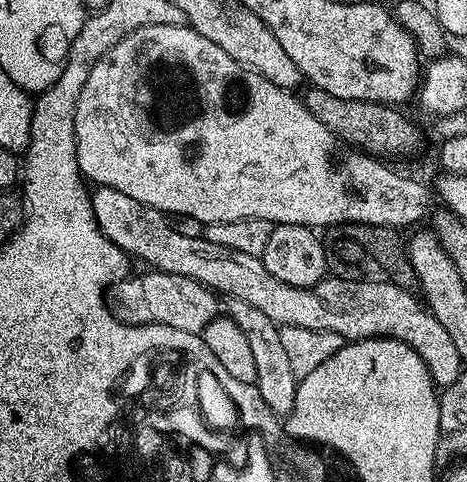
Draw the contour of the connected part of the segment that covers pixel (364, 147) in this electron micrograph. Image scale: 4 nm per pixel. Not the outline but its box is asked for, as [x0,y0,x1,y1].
[304,89,422,156]

